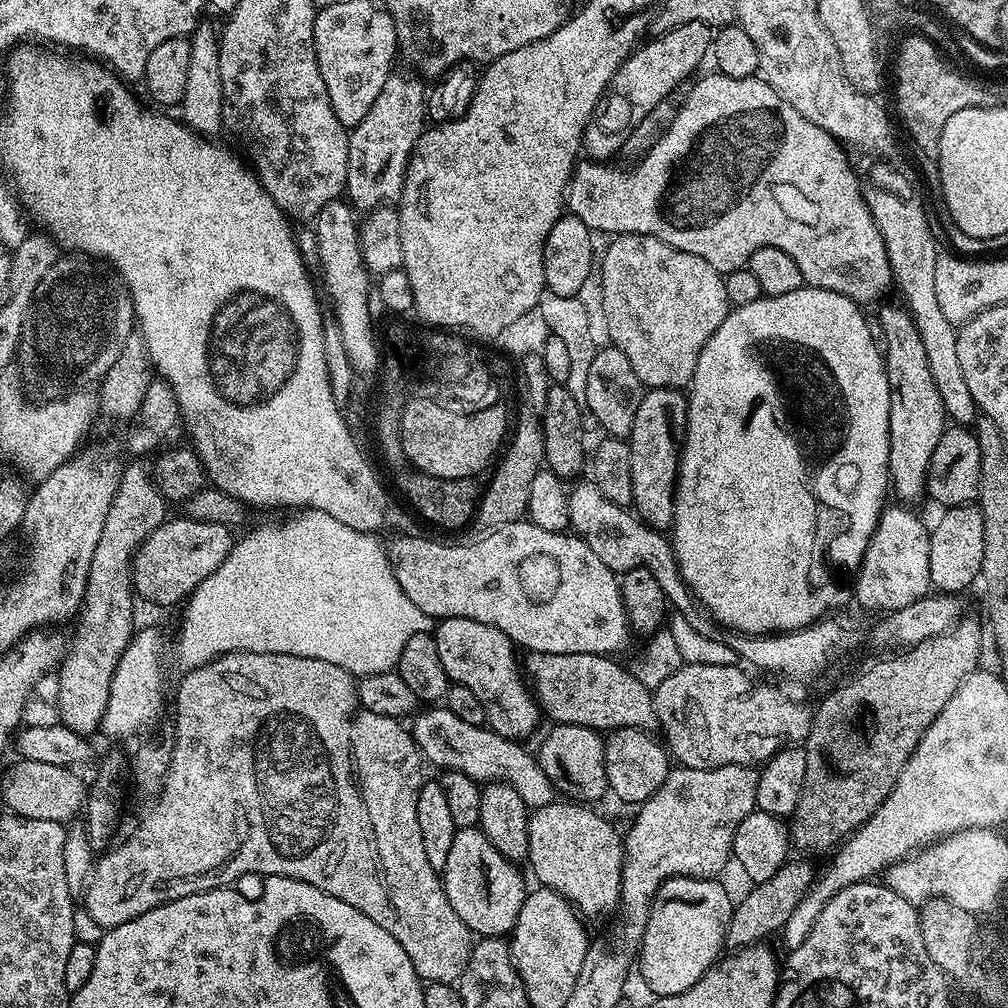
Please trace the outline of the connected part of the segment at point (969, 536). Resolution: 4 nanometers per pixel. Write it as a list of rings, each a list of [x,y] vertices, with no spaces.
[[[975,503],[961,504],[958,508],[947,509],[945,516],[930,528],[930,578],[932,588],[944,594],[960,594],[963,588],[977,583],[981,575],[980,567],[983,558],[983,514]]]

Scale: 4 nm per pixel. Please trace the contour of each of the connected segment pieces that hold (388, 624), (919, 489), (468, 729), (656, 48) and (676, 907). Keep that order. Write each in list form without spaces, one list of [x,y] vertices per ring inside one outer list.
[[[316,508],[300,510],[295,513],[293,520],[284,520],[280,525],[264,524],[253,532],[248,532],[244,537],[233,543],[232,550],[226,562],[206,578],[193,590],[188,597],[184,608],[184,621],[180,624],[180,633],[176,636],[176,656],[180,659],[181,669],[197,668],[206,662],[224,656],[228,652],[265,652],[266,654],[286,654],[298,658],[322,658],[322,662],[334,662],[334,666],[342,666],[354,678],[369,676],[370,674],[382,674],[393,671],[397,667],[402,650],[406,647],[414,634],[423,632],[431,633],[434,628],[433,617],[426,615],[398,586],[398,578],[394,578],[392,563],[388,561],[388,553],[385,545],[376,541],[377,537],[371,532],[359,532],[342,522],[338,518],[330,518],[330,514],[320,512]]]
[[[888,304],[878,313],[882,329],[886,330],[889,343],[883,357],[884,369],[890,386],[890,462],[888,474],[891,491],[905,505],[915,505],[915,500],[925,499],[930,458],[934,458],[934,446],[942,438],[946,427],[946,415],[942,398],[934,384],[927,361],[922,336],[907,307]]]
[[[428,706],[415,713],[410,731],[423,759],[437,764],[440,770],[461,772],[477,782],[503,782],[514,786],[522,794],[529,810],[535,810],[553,803],[558,793],[550,778],[542,770],[539,759],[523,747],[521,741],[511,740],[492,731],[487,726],[462,722],[458,714],[443,706]]]
[[[686,22],[682,26],[674,26],[668,32],[661,32],[647,44],[641,43],[622,62],[622,66],[608,83],[604,97],[596,107],[596,115],[584,131],[582,148],[591,159],[607,161],[607,156],[619,153],[623,149],[626,138],[662,98],[677,91],[680,83],[710,56],[713,29],[702,22]]]
[[[675,876],[665,880],[652,900],[644,940],[638,946],[640,976],[653,997],[673,996],[690,990],[690,986],[721,959],[733,907],[734,903],[726,896],[719,879]]]

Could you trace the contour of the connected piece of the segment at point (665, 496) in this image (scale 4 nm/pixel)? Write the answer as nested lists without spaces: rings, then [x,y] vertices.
[[[650,388],[641,395],[638,414],[634,414],[634,430],[630,443],[636,449],[626,456],[630,466],[630,482],[634,482],[631,507],[635,515],[650,528],[668,530],[672,527],[676,505],[676,474],[678,449],[682,433],[688,427],[688,398],[678,388]]]

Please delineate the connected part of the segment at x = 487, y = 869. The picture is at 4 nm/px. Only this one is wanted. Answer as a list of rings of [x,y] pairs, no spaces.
[[[479,827],[461,828],[454,834],[454,843],[450,846],[450,854],[446,858],[446,866],[442,873],[444,893],[458,918],[473,934],[480,938],[504,938],[511,933],[512,927],[518,922],[518,914],[524,905],[526,887],[524,876],[517,865],[508,860]]]

